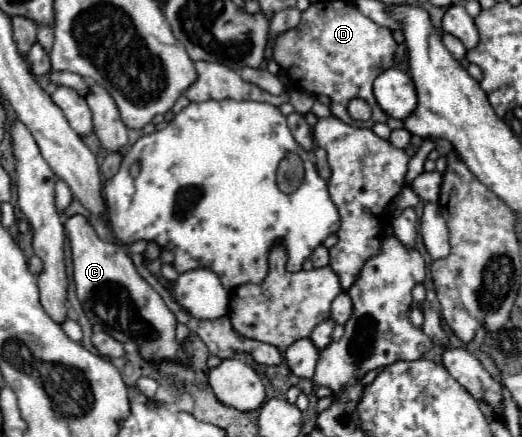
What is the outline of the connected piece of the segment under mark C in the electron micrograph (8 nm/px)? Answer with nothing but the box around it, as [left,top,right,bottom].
[65,214,185,360]

